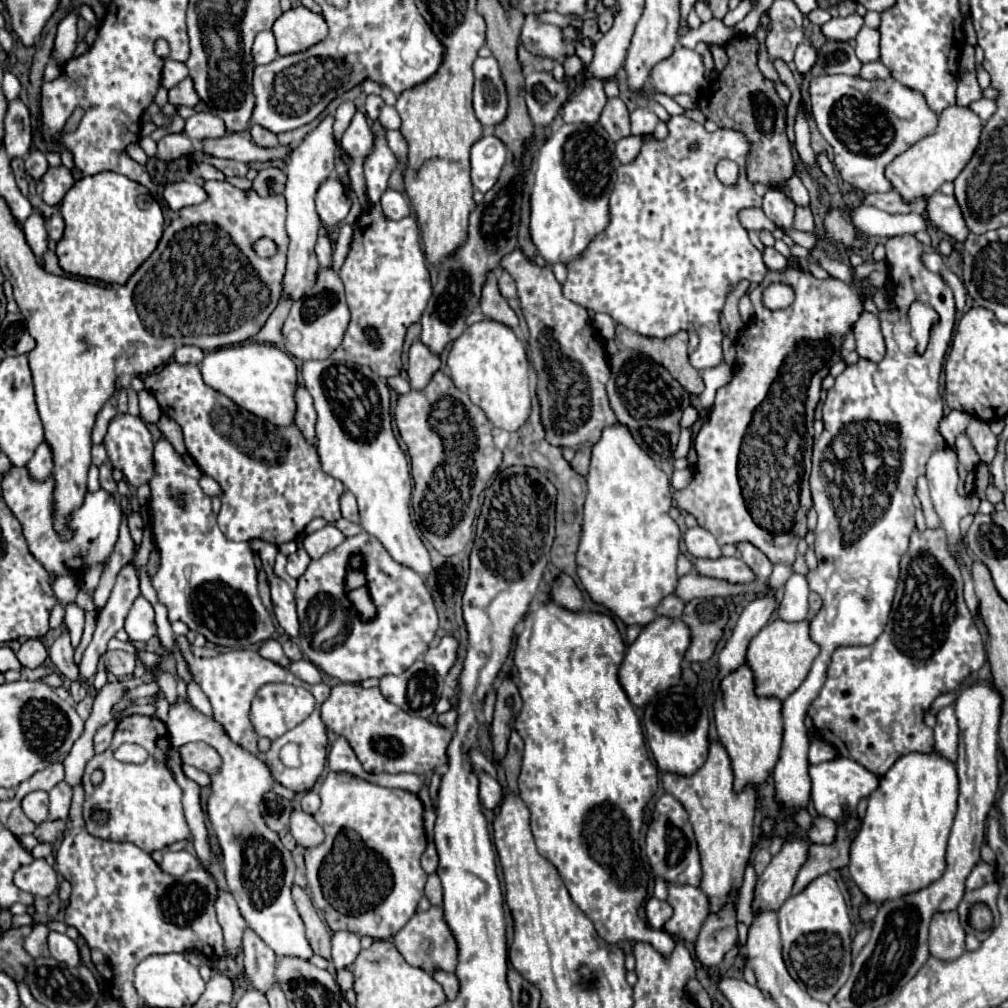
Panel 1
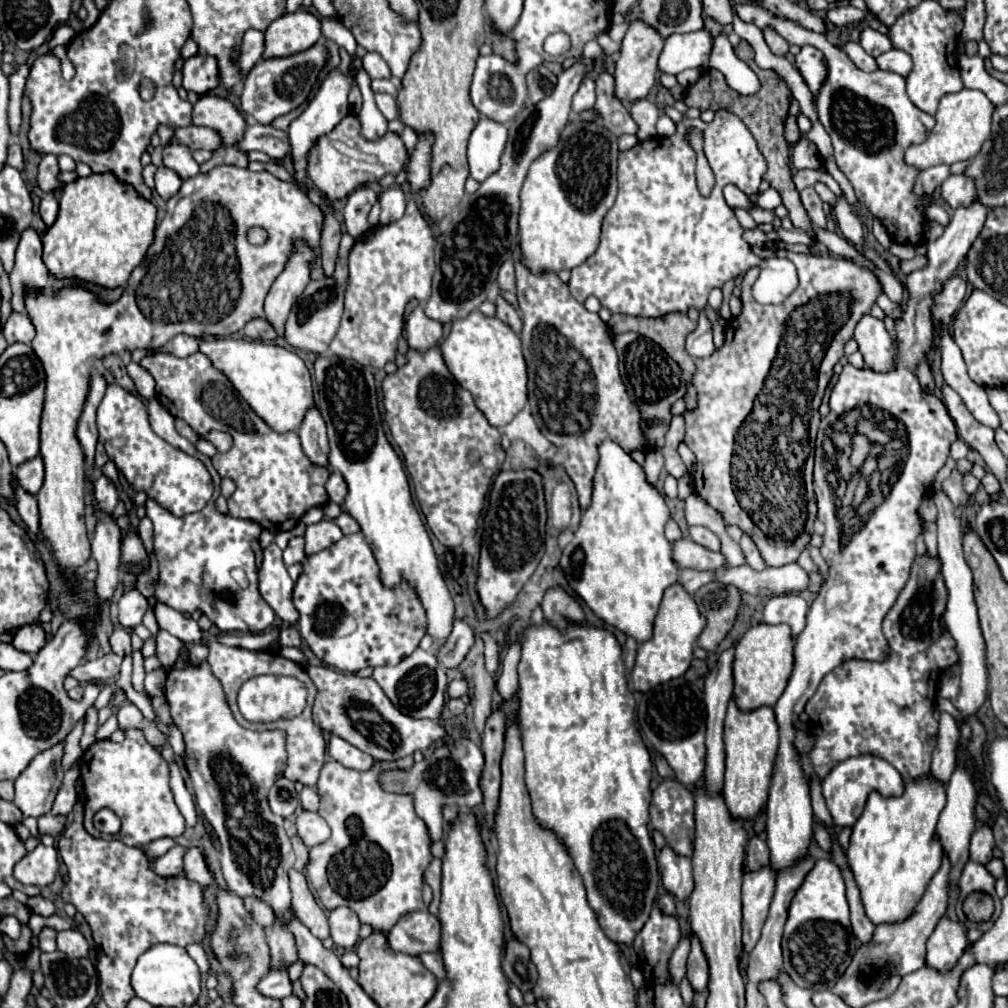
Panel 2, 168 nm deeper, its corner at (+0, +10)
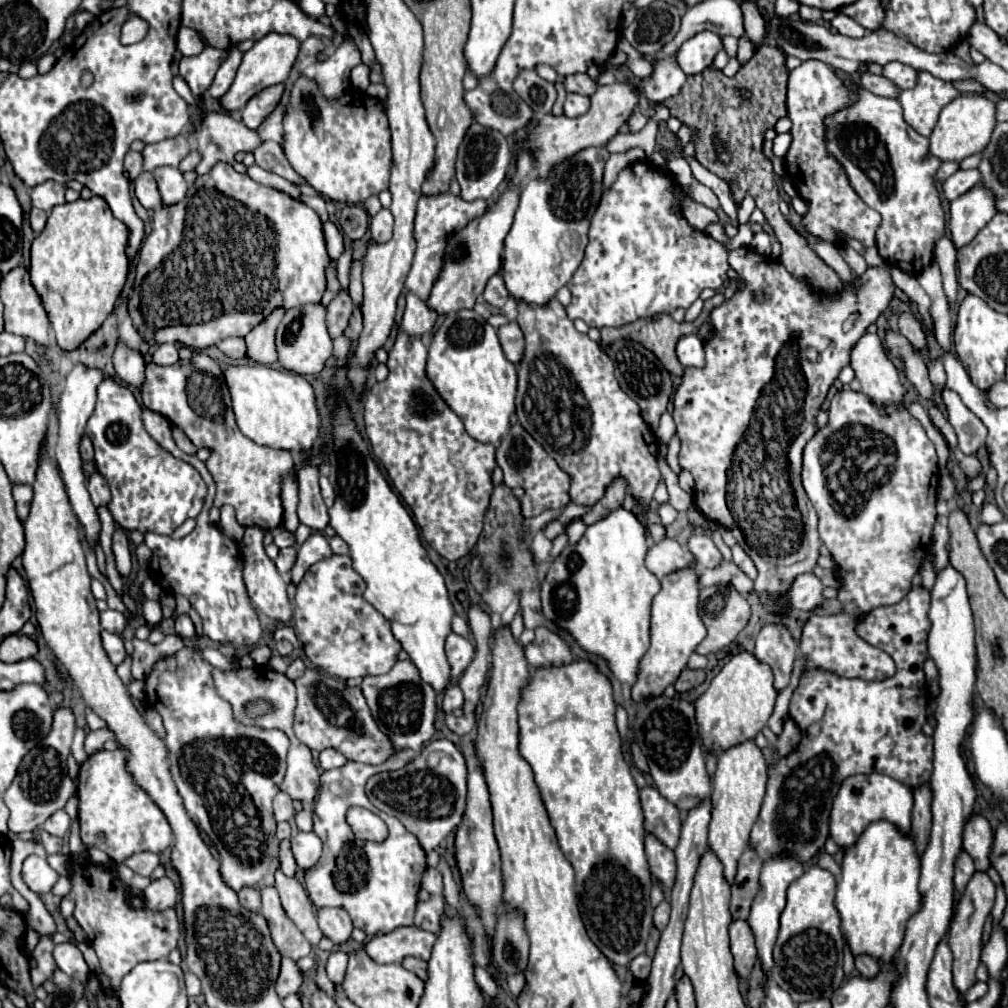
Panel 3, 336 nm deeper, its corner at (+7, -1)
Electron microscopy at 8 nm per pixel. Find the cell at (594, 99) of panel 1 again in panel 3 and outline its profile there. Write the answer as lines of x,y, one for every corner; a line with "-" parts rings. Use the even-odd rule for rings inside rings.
568,93
566,103
564,103
564,115
566,117
580,117
588,111
590,107
590,97
586,95
578,95
578,93

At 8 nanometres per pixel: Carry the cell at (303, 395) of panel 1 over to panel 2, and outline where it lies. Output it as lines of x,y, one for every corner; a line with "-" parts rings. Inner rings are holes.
311,406
297,430
301,444
303,444
303,452
307,454
307,458
319,466
329,466
327,456
329,456
329,442
327,442
327,430
325,430
325,422
317,410
317,406

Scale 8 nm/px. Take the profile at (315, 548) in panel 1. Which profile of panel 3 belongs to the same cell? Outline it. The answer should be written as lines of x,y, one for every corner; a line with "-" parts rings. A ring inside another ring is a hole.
312,533
304,543
302,547
298,549
298,559
290,571
290,579
294,585
300,583
300,579
304,577
304,573
308,571
308,567
312,567
314,563
322,561
322,559
328,559
332,557
332,551
330,551
330,545
328,545
328,539
322,535
322,533

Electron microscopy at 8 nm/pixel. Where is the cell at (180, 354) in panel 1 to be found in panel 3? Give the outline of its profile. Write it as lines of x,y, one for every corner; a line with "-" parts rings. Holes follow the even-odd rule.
162,343
152,353
152,361
156,365
174,365
178,359
178,347
174,343

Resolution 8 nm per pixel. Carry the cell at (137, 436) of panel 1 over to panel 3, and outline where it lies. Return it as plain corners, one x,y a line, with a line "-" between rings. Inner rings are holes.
108,377
98,385
98,403
86,423
94,443
96,469
106,477
112,501
106,505
124,531
170,535
186,519
198,517
206,485
194,467
164,451
142,423
142,407
130,387

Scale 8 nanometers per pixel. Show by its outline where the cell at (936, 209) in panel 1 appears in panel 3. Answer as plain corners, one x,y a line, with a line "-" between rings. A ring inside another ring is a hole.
958,169
952,177
948,177
942,185
942,191
944,191
944,197
948,201
954,201
956,197
964,195
966,191
970,191
974,185
978,185
982,179
980,171
978,169

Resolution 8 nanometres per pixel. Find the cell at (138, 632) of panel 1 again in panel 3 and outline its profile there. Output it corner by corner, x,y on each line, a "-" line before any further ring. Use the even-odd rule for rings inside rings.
106,609
106,611
100,613
100,623
106,631
116,633
116,635
120,635
128,627
126,617
120,611
112,611
112,609

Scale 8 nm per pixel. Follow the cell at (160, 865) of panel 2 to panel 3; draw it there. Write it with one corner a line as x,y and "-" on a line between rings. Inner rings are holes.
162,877
158,881
152,881
144,889
144,897
146,897
146,905
150,911
166,911
176,905
178,891
176,891
172,879

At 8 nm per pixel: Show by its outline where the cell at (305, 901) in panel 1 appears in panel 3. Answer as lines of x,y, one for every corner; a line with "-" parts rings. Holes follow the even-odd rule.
280,869
276,871
276,889
282,899
282,907
286,909
288,917
294,921
294,925
306,935
312,947
318,945
322,939
322,931
316,921
316,907
308,897
308,891
302,887
302,883
296,877
286,877

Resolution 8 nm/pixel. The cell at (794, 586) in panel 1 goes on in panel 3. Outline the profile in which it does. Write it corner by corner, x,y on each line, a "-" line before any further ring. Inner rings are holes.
764,625
762,627
756,639
754,657
760,663
770,665
776,691
782,691
788,685
796,655
798,655
798,645
794,643
794,639
790,637
784,625

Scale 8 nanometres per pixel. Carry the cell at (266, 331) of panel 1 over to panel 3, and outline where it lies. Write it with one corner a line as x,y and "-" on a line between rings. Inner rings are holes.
230,337
230,339
218,341
216,347
218,347
226,357
230,357
232,361
238,361
238,359
242,359
242,357
246,355
246,343
244,343
244,339
240,339
240,337

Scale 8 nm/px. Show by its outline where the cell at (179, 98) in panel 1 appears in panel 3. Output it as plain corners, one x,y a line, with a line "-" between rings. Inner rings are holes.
208,45
200,55
180,59
180,75
186,79
194,95
198,95
198,91
204,93
210,87
214,73
226,57
228,49
216,49

